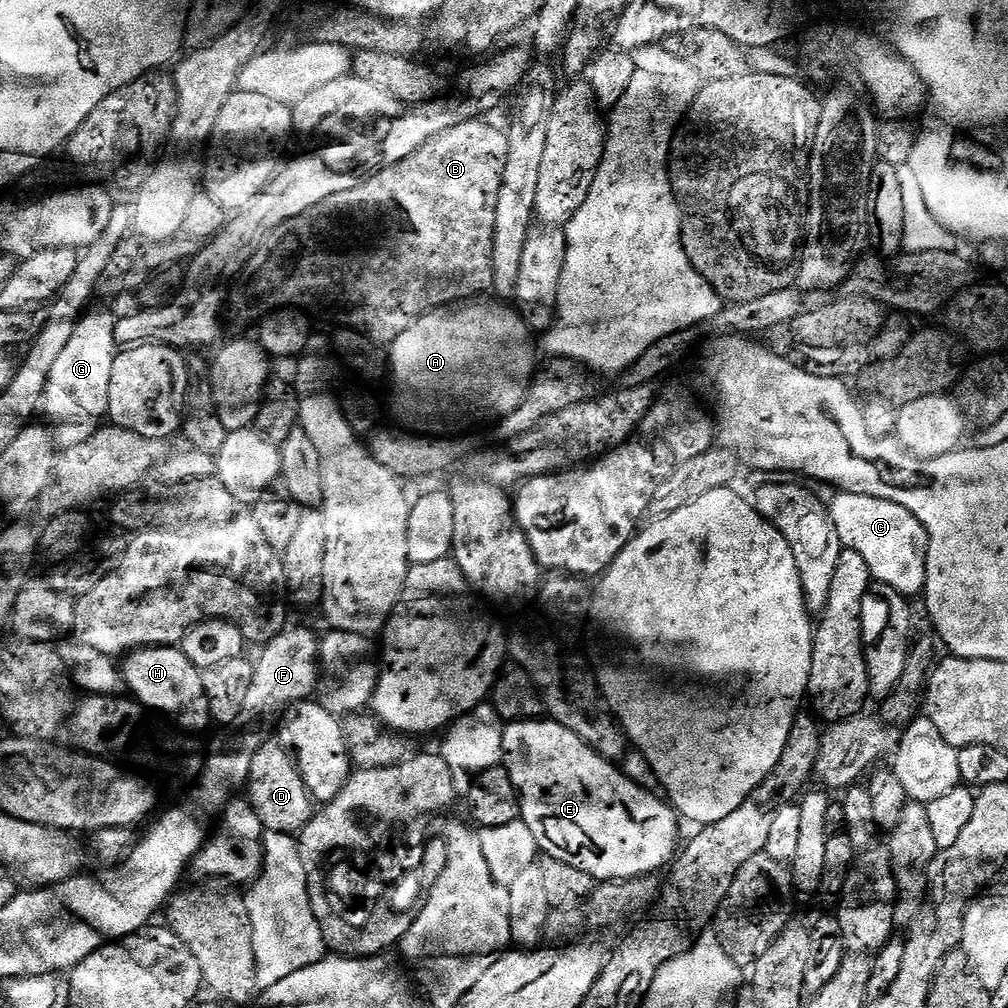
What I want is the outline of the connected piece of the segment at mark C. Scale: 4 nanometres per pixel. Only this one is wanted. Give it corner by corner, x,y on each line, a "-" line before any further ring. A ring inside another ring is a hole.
840,492
830,511
841,545
866,558
866,566
870,566
870,574
877,585
890,586
909,598
923,593
928,577
928,535
910,510
882,498

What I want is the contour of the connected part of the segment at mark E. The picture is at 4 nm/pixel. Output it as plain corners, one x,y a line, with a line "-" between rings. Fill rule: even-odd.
541,718
539,720
514,720
503,725
502,750
504,757
502,766
510,774
510,782
514,782
517,792
520,794
520,819
530,828
534,834
539,851
546,856
558,858
558,862
566,862
566,866
578,866
586,870
593,880
597,882
623,882
625,880
638,880
642,876
652,876
656,874
663,864
671,865
677,855
680,844
680,824
681,817
667,799
661,798
657,793
648,792
642,786
634,783
630,777
613,761
605,760
599,752
582,739
578,734
574,734
565,725
560,725
554,719

